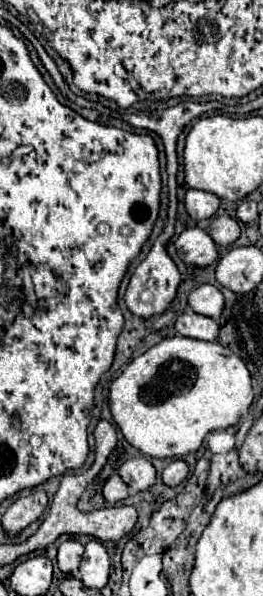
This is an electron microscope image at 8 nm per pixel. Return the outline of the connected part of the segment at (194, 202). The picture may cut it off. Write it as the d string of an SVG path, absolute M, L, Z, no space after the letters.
M189 189L185 195L185 207L187 213L193 219L209 219L211 215L217 213L219 209L219 197L207 191L199 191L199 189Z

